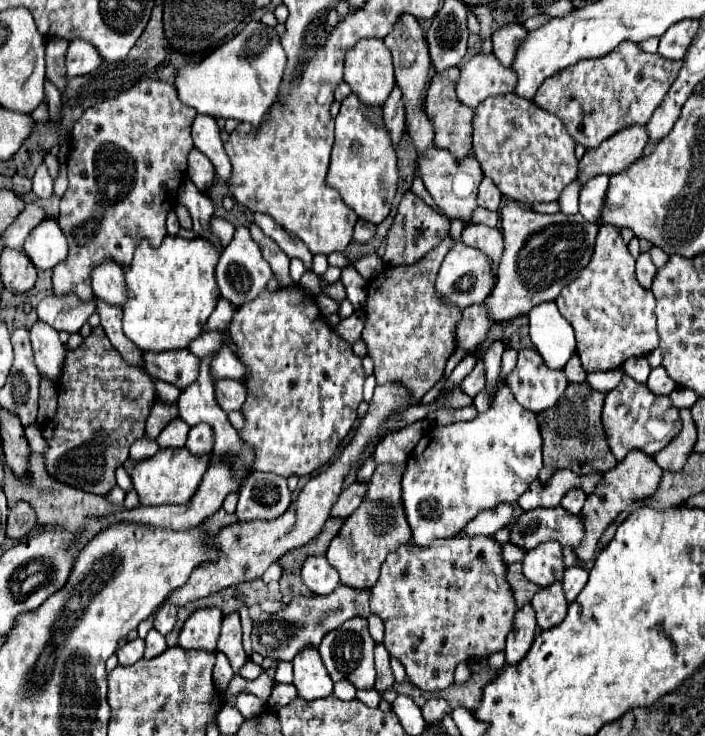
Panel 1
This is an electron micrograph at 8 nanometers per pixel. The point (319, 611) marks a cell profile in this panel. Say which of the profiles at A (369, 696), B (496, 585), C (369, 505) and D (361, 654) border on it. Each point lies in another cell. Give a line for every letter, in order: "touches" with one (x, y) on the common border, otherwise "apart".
A: apart
B: touches (369, 601)
C: touches (353, 587)
D: touches (340, 626)

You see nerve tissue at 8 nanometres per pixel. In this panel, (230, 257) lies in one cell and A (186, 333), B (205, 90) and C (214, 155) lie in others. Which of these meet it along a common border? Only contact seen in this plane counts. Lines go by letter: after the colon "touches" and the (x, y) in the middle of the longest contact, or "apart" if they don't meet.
A: touches (216, 276)
B: apart
C: apart

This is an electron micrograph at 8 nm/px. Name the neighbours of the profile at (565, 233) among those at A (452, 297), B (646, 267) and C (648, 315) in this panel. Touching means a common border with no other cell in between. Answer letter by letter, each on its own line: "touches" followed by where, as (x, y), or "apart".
A: touches (492, 288)
B: apart
C: touches (586, 264)

